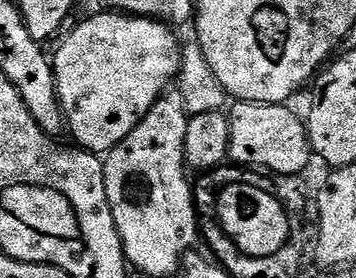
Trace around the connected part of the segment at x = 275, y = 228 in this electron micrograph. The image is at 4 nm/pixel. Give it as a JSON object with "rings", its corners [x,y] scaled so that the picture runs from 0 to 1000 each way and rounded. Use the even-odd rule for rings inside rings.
{"rings":[[[638,662],[607,701],[610,791],[680,914],[744,928],[789,899],[817,845],[801,745],[764,687],[694,662]]]}

